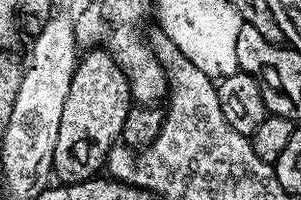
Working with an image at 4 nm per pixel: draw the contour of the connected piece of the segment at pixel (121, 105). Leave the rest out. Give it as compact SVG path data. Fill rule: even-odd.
M105 50L87 51L74 67L72 86L68 86L60 134L56 134L53 175L57 179L59 176L62 184L95 179L103 171L106 155L121 137L131 107L130 83L124 70Z

